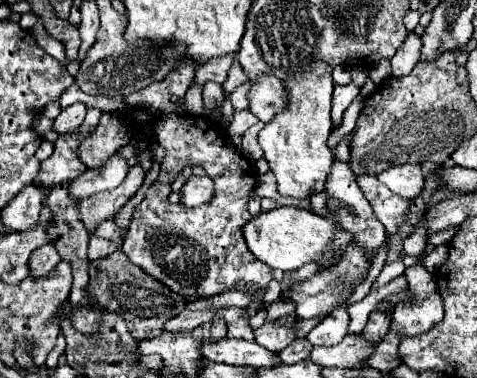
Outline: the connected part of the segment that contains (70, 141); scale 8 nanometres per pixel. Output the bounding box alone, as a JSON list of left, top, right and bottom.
[38,132,92,188]

